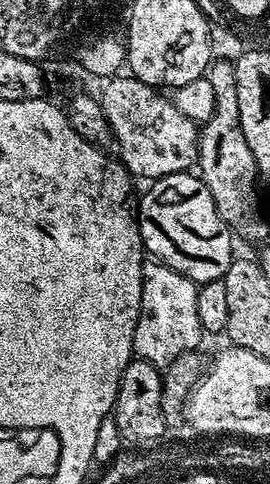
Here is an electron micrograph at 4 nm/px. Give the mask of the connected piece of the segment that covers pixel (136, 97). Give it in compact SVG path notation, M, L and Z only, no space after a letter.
M115 76L105 83L100 93L102 111L110 125L113 141L118 142L117 157L135 179L153 180L169 174L187 173L198 161L199 127L183 112L178 111L169 97L161 98L155 87L144 84L133 76Z

